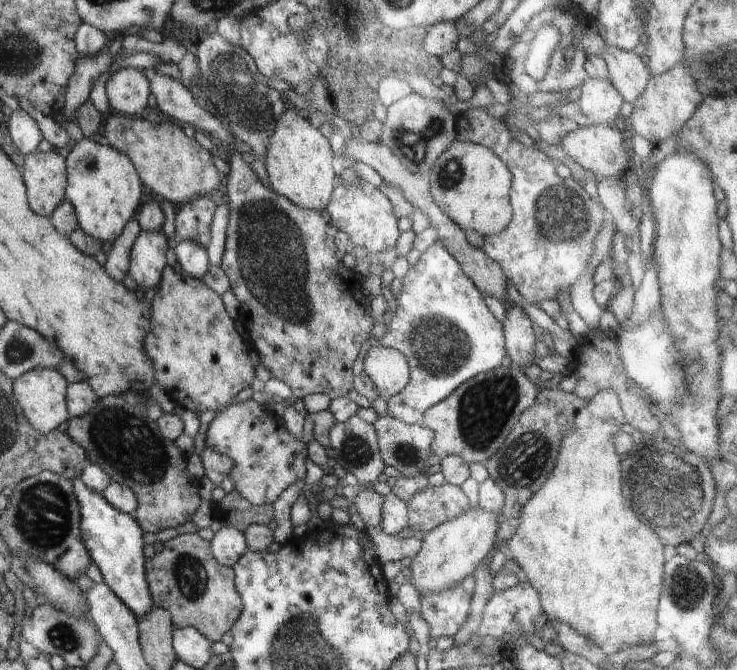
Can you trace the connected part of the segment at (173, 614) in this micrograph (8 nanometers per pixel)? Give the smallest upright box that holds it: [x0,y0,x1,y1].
[145,532,243,642]

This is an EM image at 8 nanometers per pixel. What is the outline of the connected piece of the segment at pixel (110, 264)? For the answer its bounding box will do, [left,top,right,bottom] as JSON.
[104,215,141,280]

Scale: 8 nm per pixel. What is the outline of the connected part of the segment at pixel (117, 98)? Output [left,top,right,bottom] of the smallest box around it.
[100,67,152,116]

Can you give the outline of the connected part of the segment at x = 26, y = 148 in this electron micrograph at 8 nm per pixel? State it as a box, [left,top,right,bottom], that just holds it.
[7,107,43,155]

